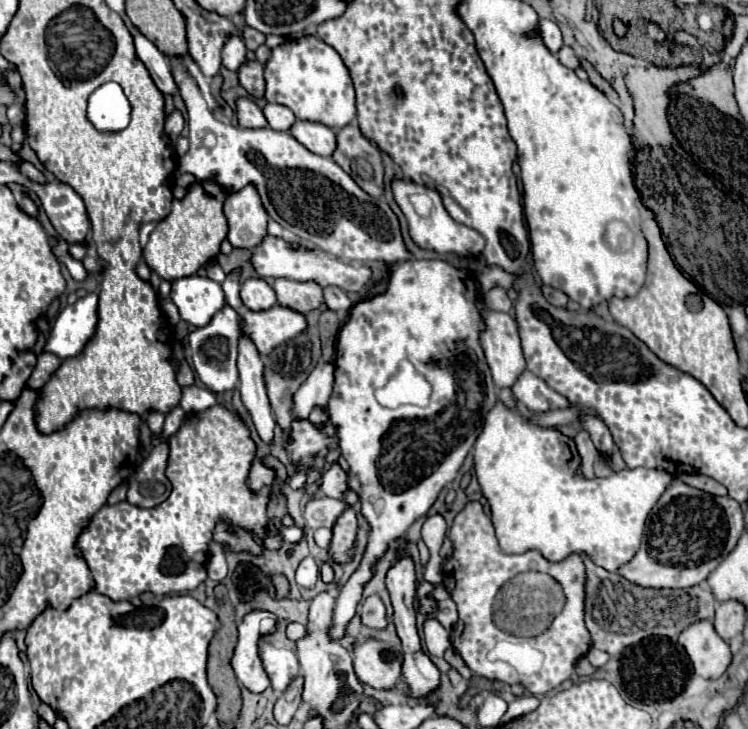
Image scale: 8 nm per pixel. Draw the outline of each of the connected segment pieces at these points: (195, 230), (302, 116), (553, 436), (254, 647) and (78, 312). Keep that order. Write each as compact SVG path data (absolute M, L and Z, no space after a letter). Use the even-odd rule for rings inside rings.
M214 180L194 182L182 200L172 202L172 212L156 224L148 244L144 246L144 260L162 280L176 280L196 274L210 258L220 252L220 244L226 238L226 218L222 216L222 200L226 192L214 184Z
M306 30L288 34L288 40L284 44L272 48L272 56L264 66L264 78L266 78L266 92L264 92L266 102L276 102L290 108L298 120L320 122L330 128L342 128L356 118L356 92L350 72L342 62L340 54L324 40L320 40L316 34L310 34Z
M500 400L494 404L494 408L486 414L484 418L484 428L474 444L474 470L476 470L476 478L478 478L478 484L482 488L482 496L488 500L490 504L490 510L492 510L492 524L496 528L496 538L498 538L498 544L504 552L508 554L524 554L528 550L538 550L546 560L550 562L562 562L566 560L568 556L572 554L586 554L596 566L602 566L604 570L608 572L616 572L622 564L630 562L632 556L638 552L640 548L640 538L642 538L642 532L644 532L644 524L646 524L646 518L650 514L650 510L654 508L654 504L658 502L658 498L662 496L662 492L666 490L666 486L672 482L672 476L662 472L662 470L650 470L650 468L624 468L608 478L586 478L582 472L580 472L580 466L582 466L582 458L576 450L576 444L572 438L564 436L560 430L556 428L548 428L548 426L538 426L538 424L532 424L528 422L518 410L510 410L506 404L502 404Z
M250 612L238 626L238 644L232 656L232 668L240 684L250 692L264 692L270 686L270 678L262 668L258 656L258 638L264 632L274 632L274 616L270 612ZM264 620L272 620L272 628L264 628Z
M88 294L80 298L76 304L66 306L54 320L54 326L44 344L44 352L52 352L62 360L78 356L96 330L96 308L96 294Z

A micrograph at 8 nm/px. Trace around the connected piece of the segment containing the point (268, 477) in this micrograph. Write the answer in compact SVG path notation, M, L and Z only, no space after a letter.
M256 460L250 468L250 474L248 474L248 488L254 494L262 494L264 488L272 482L272 478L274 478L274 472L270 468L266 468L260 460Z

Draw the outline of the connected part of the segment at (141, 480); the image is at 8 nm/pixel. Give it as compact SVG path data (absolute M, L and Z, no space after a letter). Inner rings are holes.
M160 440L150 456L142 462L142 466L130 478L128 488L128 502L140 508L154 508L168 500L172 486L166 478L166 464L168 464L168 442Z

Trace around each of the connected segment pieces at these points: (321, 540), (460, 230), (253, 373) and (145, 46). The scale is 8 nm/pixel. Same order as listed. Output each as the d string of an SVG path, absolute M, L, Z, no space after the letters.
M318 528L318 530L314 530L314 542L316 542L320 548L328 550L330 540L332 540L332 530L330 530L330 528Z
M394 178L394 180L392 180L394 200L396 200L396 204L400 206L400 210L404 212L404 216L406 216L406 220L408 220L410 238L414 240L414 244L416 244L418 248L422 248L422 250L434 250L434 252L438 252L438 254L458 254L458 256L480 256L480 254L482 254L484 244L486 244L484 236L482 236L480 232L476 232L474 228L456 222L456 220L446 212L444 204L442 204L442 198L440 198L440 194L438 194L436 190L432 190L432 202L434 202L434 206L432 206L432 216L428 216L428 218L420 218L420 216L414 212L412 204L408 202L408 194L412 194L412 192L418 192L418 186L416 186L414 182L404 180L404 178Z
M244 336L240 338L240 350L238 350L238 372L240 372L240 396L242 404L248 410L258 436L266 442L274 442L274 428L276 420L272 414L272 406L266 394L266 382L264 382L264 364L250 340Z
M140 32L132 34L134 36L134 48L136 48L136 56L142 60L142 64L148 68L154 84L158 86L158 90L162 94L174 94L176 92L176 84L168 66L168 56L162 54L146 36L142 36Z

